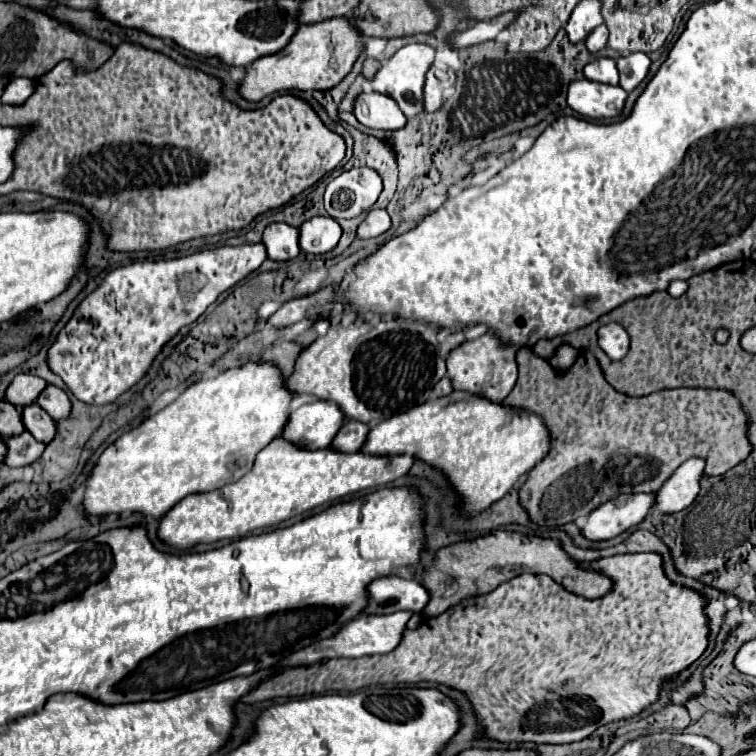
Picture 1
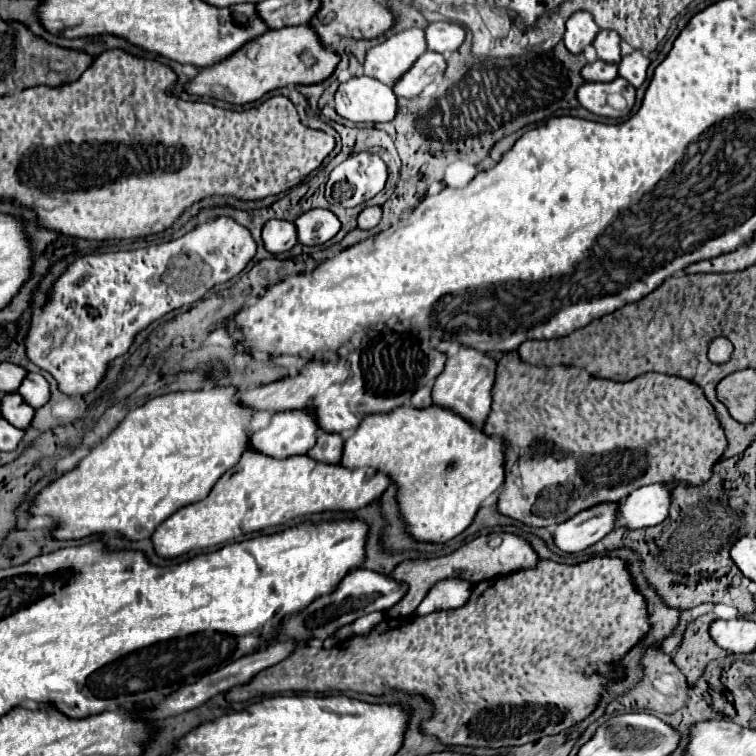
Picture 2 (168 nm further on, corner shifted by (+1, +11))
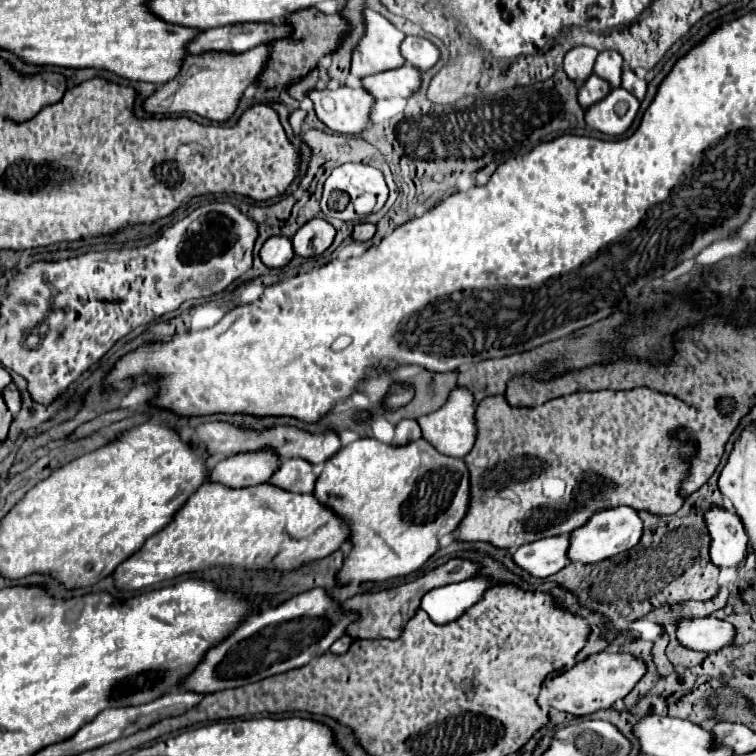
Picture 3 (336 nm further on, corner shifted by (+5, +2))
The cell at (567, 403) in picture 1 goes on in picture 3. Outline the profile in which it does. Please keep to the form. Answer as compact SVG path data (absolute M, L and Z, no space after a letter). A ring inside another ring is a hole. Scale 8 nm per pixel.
M632 388L626 392L616 392L616 390L600 392L598 390L598 392L580 392L580 394L570 394L570 396L566 394L566 396L548 400L542 406L534 406L534 408L528 408L528 406L512 408L512 406L508 406L506 396L502 396L502 394L484 398L476 408L478 438L476 438L476 444L470 450L470 454L464 458L470 468L472 492L470 492L470 510L460 524L460 540L470 540L470 542L486 540L486 542L496 544L498 548L508 548L514 552L522 544L528 544L528 542L534 542L534 540L540 540L546 536L568 534L568 530L576 530L576 526L584 526L584 522L588 522L588 518L592 514L596 514L596 510L608 510L608 508L626 504L636 510L650 510L654 514L678 512L686 500L686 496L682 494L682 484L684 484L684 478L688 476L688 470L692 466L692 454L698 454L698 442L694 438L678 440L678 432L680 432L680 428L692 428L690 422L694 418L696 418L696 410L692 406L678 400L676 396L660 394L650 388Z

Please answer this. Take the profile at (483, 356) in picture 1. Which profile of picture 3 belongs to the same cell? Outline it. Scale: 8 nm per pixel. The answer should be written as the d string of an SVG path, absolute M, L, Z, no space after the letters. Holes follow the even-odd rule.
M456 386L452 390L452 394L448 396L448 402L440 410L426 414L424 418L418 418L418 424L422 428L422 436L428 442L432 442L438 452L442 452L446 456L454 456L454 458L464 458L476 442L474 410L476 410L476 402L474 402L472 390L468 390L466 386Z

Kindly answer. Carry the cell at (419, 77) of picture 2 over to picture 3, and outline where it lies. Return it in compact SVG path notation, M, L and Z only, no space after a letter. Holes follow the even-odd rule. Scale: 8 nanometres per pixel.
M400 66L396 70L380 72L376 76L368 76L362 80L362 86L376 98L410 98L414 92L418 92L422 84L422 70L416 70L414 66Z

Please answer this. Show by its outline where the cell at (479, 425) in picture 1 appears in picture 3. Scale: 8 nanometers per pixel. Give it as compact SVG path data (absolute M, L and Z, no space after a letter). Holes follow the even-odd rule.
M358 438L340 448L324 462L314 488L316 498L344 514L352 530L354 548L338 574L340 582L380 582L420 570L436 554L438 536L456 530L464 520L468 486L466 462L436 452L424 438L404 446Z

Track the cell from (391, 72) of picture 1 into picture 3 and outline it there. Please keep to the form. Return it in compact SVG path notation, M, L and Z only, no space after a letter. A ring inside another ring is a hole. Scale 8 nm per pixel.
M366 8L366 34L352 54L350 74L358 80L374 76L386 70L396 70L404 66L404 56L400 54L400 42L406 38L396 26L392 26L384 16Z

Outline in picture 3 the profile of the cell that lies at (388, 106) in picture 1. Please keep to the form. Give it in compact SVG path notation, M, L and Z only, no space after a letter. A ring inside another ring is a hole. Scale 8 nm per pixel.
M326 88L312 90L310 100L318 118L338 134L360 134L370 124L374 98L364 88Z

